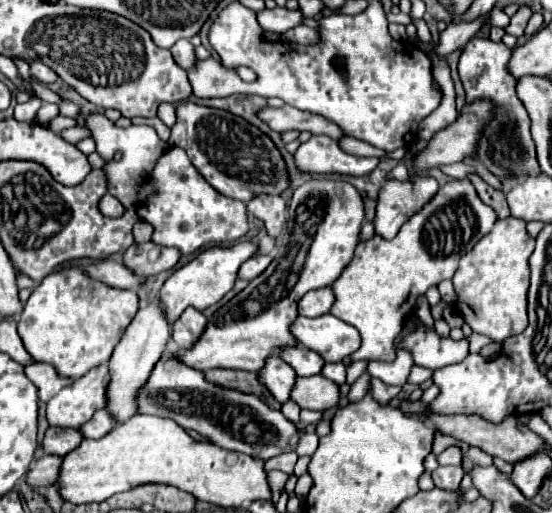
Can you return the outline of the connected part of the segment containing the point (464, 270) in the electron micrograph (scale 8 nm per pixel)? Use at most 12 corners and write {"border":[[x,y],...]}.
{"border":[[498,218],[452,278],[496,342],[526,328],[526,222]]}

